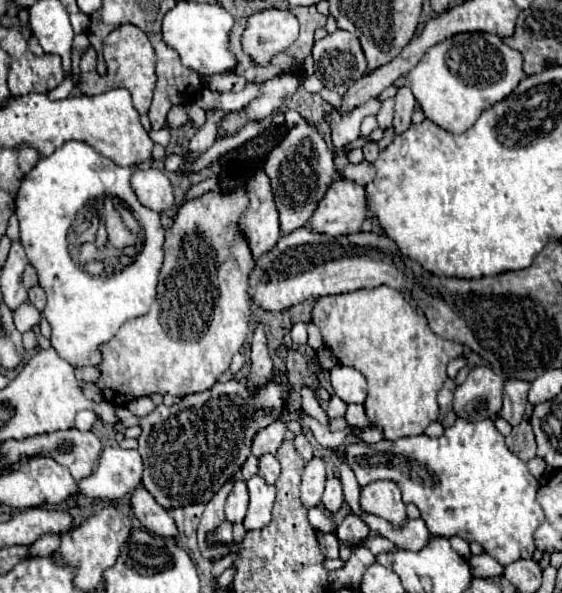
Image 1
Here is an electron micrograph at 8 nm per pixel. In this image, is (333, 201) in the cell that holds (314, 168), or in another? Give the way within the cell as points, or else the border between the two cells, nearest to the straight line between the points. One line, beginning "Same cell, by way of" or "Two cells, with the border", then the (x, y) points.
Two cells, with the border (308, 226), (311, 217), (314, 215), (316, 208), (318, 208), (318, 204), (322, 201), (328, 188), (330, 188), (332, 182), (338, 176)

